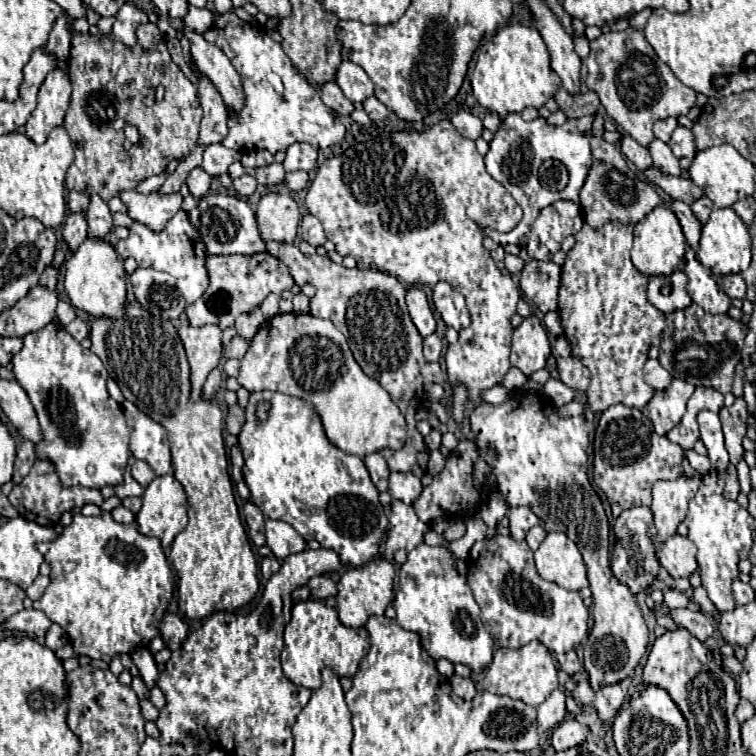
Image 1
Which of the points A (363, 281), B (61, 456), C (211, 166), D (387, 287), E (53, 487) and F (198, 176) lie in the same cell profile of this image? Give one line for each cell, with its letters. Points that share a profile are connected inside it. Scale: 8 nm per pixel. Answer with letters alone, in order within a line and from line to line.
A D
B
C
E
F

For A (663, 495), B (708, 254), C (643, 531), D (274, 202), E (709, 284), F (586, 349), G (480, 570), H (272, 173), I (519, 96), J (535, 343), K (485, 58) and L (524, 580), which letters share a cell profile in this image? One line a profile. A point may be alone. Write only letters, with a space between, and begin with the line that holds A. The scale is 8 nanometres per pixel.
A
B
C
D
E
F
G L
H
I K
J

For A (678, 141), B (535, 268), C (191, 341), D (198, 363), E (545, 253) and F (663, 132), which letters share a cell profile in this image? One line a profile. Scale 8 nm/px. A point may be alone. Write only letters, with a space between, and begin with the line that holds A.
A
B
C D
E
F

